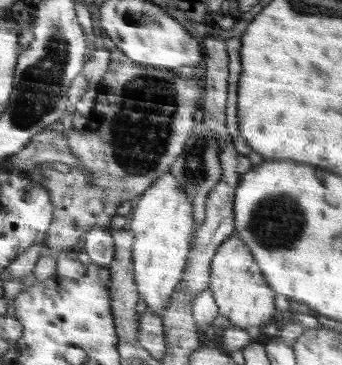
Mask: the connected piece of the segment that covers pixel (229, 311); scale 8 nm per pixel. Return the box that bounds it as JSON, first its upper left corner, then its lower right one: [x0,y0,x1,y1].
[209,231,276,328]

